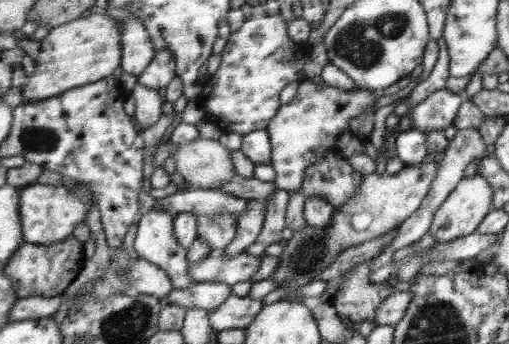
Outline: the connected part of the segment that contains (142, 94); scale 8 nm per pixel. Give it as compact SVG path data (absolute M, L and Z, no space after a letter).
M136 81L130 83L130 92L135 98L134 119L137 120L141 129L149 129L156 125L161 115L164 115L161 112L161 105L164 102L162 93L155 89L147 89Z

